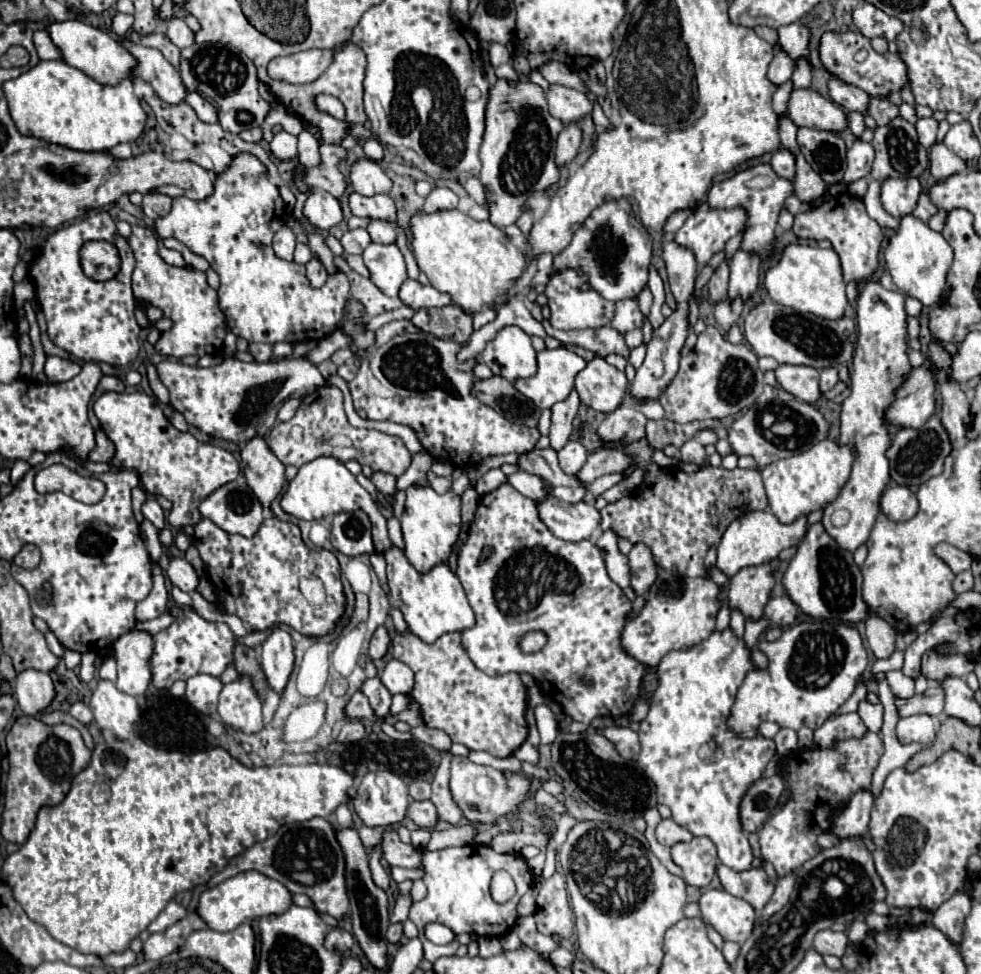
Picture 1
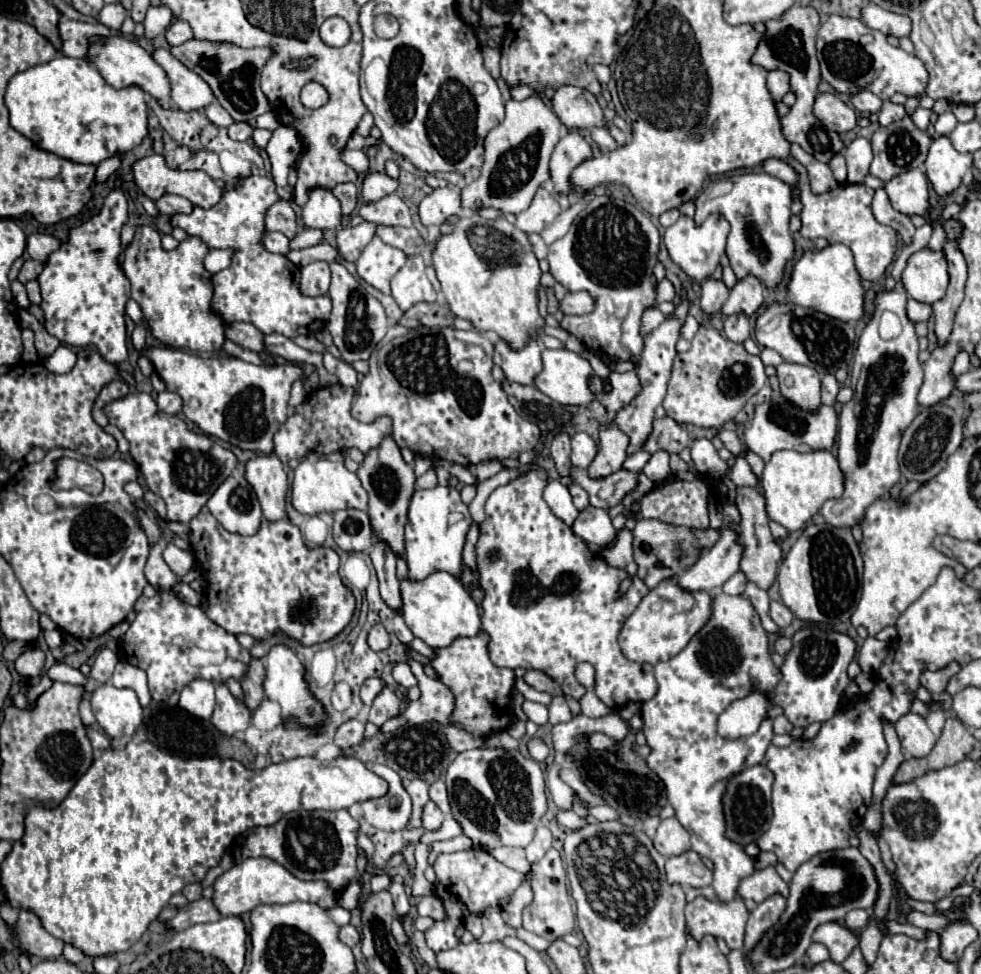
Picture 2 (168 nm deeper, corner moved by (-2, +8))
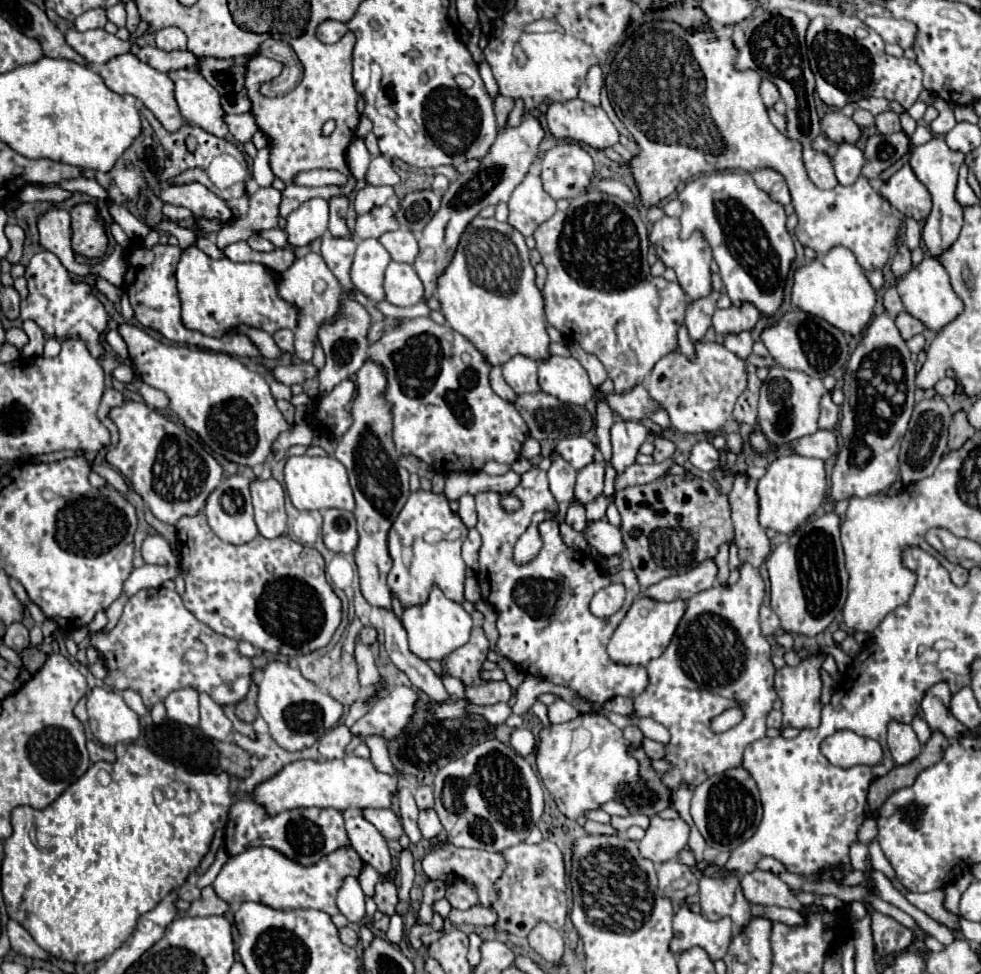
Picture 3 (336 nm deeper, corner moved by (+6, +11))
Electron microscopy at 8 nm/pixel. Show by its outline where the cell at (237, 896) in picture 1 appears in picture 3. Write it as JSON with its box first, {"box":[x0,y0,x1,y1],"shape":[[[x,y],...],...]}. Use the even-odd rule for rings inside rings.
{"box":[212,847,362,915],"shape":[[[250,847],[240,855],[228,857],[216,881],[212,883],[216,895],[228,905],[242,901],[258,901],[274,909],[318,909],[328,915],[336,915],[336,891],[340,889],[346,875],[358,875],[362,859],[354,849],[338,849],[326,855],[320,863],[304,867],[296,861],[286,859],[270,847]]]}

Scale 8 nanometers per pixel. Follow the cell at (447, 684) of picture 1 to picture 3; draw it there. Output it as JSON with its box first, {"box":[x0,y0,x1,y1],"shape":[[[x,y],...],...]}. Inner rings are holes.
{"box":[442,625,488,687],"shape":[[[476,625],[472,629],[470,641],[464,647],[458,647],[456,651],[452,651],[452,655],[448,655],[448,659],[444,659],[442,663],[446,673],[452,677],[458,677],[466,687],[482,685],[482,683],[488,683],[480,675],[486,655],[488,655],[488,639],[482,627]]]}

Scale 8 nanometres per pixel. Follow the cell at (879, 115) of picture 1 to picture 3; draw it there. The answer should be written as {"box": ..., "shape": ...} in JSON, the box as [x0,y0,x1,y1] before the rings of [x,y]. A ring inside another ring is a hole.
{"box":[876,111,900,135],"shape":[[[884,111],[880,115],[876,115],[876,127],[882,135],[890,135],[890,133],[896,133],[900,131],[900,119],[894,111]]]}

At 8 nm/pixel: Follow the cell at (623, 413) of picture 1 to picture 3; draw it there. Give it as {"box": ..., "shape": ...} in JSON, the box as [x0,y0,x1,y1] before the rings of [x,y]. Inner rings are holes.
{"box":[576,461,608,503],"shape":[[[592,461],[588,467],[582,467],[576,477],[576,499],[580,503],[588,503],[594,497],[598,497],[604,489],[604,471],[608,463],[606,461]]]}

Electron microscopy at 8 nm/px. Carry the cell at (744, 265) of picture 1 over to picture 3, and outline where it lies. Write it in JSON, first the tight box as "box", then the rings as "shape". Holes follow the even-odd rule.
{"box":[712,301,760,335],"shape":[[[744,301],[742,305],[730,305],[728,309],[716,309],[712,317],[712,325],[716,333],[720,335],[740,333],[740,331],[750,331],[756,325],[758,317],[760,317],[758,309],[752,303]]]}

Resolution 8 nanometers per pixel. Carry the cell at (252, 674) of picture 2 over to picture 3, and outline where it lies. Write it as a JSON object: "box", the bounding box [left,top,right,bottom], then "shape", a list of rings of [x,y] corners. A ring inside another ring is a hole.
{"box":[236,683,258,721],"shape":[[[250,683],[250,691],[248,695],[236,703],[236,717],[244,719],[244,721],[254,721],[258,717],[258,709],[256,709],[256,695],[258,695],[258,687],[256,683]]]}

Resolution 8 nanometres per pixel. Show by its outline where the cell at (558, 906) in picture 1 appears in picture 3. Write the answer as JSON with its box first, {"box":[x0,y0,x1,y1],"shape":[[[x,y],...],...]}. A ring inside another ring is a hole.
{"box":[492,841,566,937],"shape":[[[542,841],[538,845],[520,843],[504,851],[508,867],[498,879],[496,889],[500,893],[498,901],[492,909],[498,913],[498,927],[518,935],[528,937],[528,931],[536,927],[536,923],[544,921],[550,927],[560,929],[566,921],[566,883],[564,883],[564,861],[560,849],[552,841]]]}

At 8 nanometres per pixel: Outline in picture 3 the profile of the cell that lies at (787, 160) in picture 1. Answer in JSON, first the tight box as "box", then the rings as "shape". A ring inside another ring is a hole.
{"box":[752,167,790,205],"shape":[[[762,167],[762,169],[756,169],[752,173],[752,177],[754,177],[756,185],[760,189],[764,189],[774,201],[780,201],[782,205],[790,203],[790,191],[788,191],[786,179],[778,171],[774,171],[770,167]]]}

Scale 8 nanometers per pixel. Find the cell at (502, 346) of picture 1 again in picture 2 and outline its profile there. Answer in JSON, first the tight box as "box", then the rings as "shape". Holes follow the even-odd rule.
{"box":[494,340,542,384],"shape":[[[530,340],[524,350],[508,350],[506,342],[500,342],[494,346],[494,364],[498,364],[506,380],[516,384],[534,384],[534,378],[542,370],[540,360],[540,346],[536,340]]]}

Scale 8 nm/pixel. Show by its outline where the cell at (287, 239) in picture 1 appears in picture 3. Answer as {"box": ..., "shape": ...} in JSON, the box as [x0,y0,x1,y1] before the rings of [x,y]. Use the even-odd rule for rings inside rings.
{"box":[248,235,274,251],"shape":[[[252,235],[252,237],[248,239],[248,245],[250,245],[254,251],[272,251],[272,249],[274,249],[274,245],[272,245],[268,239],[264,239],[262,235]]]}

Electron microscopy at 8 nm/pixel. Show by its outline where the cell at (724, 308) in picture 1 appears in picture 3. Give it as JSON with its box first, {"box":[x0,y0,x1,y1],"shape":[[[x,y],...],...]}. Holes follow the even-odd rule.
{"box":[724,331,752,359],"shape":[[[748,331],[724,335],[724,347],[730,349],[732,353],[736,353],[738,357],[746,359],[752,353],[752,337],[750,337]]]}

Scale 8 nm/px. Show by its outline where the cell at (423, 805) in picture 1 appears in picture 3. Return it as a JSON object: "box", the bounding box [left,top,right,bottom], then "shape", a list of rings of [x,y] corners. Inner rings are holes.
{"box":[418,809,442,839],"shape":[[[434,809],[420,811],[418,825],[420,825],[420,831],[422,831],[424,839],[432,839],[432,837],[436,837],[442,831],[442,823],[440,823],[440,819],[438,819]]]}

